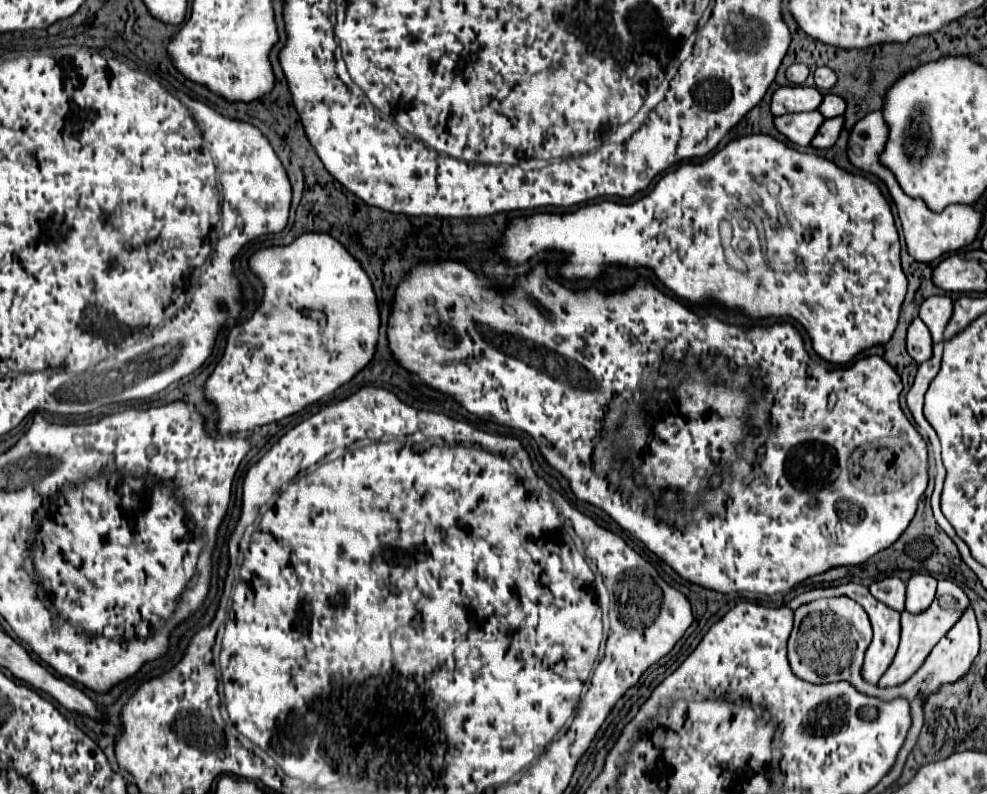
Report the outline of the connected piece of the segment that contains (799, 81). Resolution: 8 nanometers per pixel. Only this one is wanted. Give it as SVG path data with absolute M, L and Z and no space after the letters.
M791 65L791 67L787 69L787 79L789 79L793 85L803 85L805 79L807 79L807 75L809 75L807 65Z

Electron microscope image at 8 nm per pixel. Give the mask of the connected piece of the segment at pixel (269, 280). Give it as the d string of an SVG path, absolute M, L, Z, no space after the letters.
M303 233L287 247L261 249L251 257L251 269L263 277L265 295L253 317L231 329L227 349L205 385L207 399L219 407L219 429L227 433L279 421L331 395L371 361L381 325L367 273L327 233Z

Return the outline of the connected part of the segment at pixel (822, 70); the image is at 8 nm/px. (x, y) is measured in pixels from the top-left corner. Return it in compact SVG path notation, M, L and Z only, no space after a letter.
M817 67L813 75L815 75L815 85L821 87L821 89L831 89L835 85L835 81L837 81L835 71L829 69L829 67Z

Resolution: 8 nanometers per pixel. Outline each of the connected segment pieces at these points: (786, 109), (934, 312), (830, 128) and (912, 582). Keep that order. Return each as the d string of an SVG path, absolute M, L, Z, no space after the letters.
M779 87L771 99L771 113L777 117L785 113L815 111L821 99L823 97L815 87Z
M935 295L923 301L919 309L921 321L929 327L933 335L933 343L943 341L943 331L953 315L953 299L947 295Z
M835 117L835 119L825 119L817 131L817 135L813 137L813 141L809 143L811 147L815 149L829 149L837 137L839 137L839 131L843 127L843 117Z
M915 575L907 581L907 603L905 603L905 611L909 613L923 613L933 597L935 597L935 587L937 587L937 579L935 577L927 577L927 575Z

